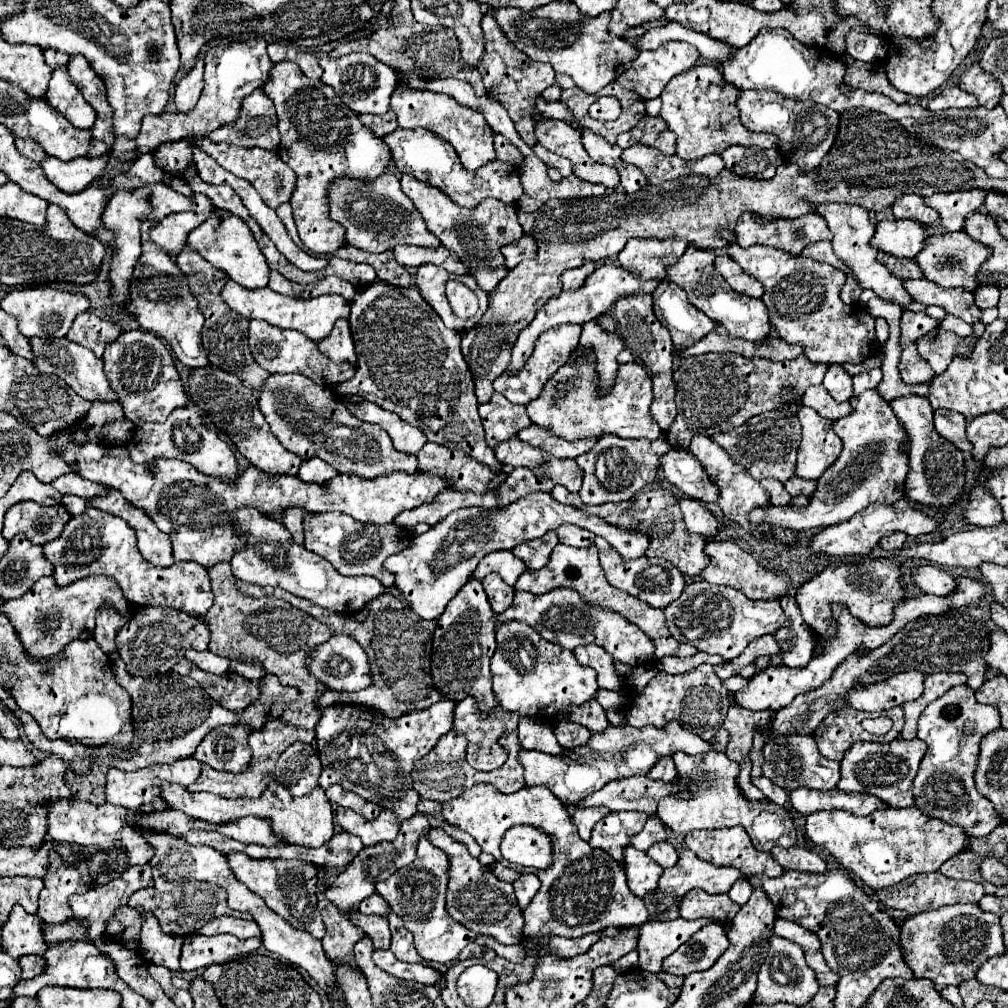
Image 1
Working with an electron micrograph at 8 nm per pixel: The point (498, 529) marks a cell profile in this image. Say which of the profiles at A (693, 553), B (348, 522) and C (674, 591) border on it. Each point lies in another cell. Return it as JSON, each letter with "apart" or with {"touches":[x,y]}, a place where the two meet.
{"A":{"touches":[603,519]},"B":{"touches":[393,554]},"C":{"touches":[616,551]}}

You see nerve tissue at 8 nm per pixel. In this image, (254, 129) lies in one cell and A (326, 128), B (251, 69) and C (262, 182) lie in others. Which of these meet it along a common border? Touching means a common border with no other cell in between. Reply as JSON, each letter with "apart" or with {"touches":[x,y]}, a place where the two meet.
{"A":{"touches":[276,116]},"B":{"touches":[238,113]},"C":{"touches":[240,146]}}

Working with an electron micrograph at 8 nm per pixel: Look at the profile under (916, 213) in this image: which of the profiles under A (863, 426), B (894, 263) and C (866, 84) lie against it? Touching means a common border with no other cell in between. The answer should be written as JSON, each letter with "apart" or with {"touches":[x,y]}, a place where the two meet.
{"A":"apart","B":"apart","C":"apart"}

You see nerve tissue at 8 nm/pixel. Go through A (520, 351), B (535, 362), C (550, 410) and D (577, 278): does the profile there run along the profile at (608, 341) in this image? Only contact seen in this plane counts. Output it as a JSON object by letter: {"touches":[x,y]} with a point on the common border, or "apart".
{"A":{"touches":[589,320]},"B":{"touches":[580,334]},"C":{"touches":[595,366]},"D":"apart"}

